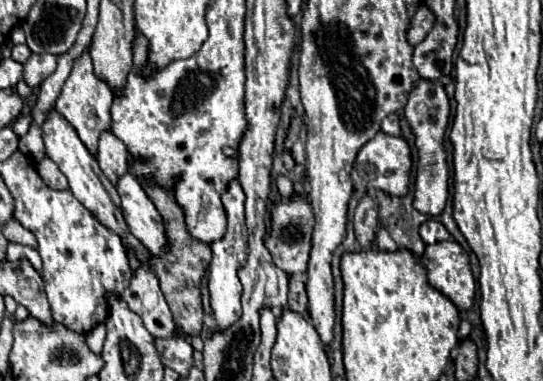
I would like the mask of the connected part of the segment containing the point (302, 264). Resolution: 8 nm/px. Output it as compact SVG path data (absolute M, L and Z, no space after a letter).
M296 194L290 200L282 200L272 210L272 226L266 236L266 248L270 250L274 264L284 270L286 274L298 274L306 272L308 268L308 256L312 246L312 228L314 228L314 214L310 208L310 200Z

